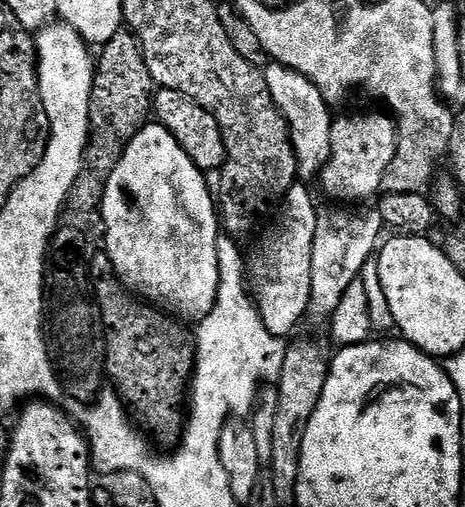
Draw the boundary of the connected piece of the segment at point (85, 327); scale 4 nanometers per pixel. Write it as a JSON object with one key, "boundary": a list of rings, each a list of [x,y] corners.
{"boundary":[[[122,30],[115,34],[115,38],[111,38],[111,42],[107,42],[100,49],[99,55],[95,60],[95,71],[93,73],[93,85],[91,86],[91,98],[89,99],[89,141],[85,147],[85,153],[83,154],[83,162],[81,163],[81,169],[79,170],[79,178],[75,178],[75,186],[71,186],[69,191],[69,197],[65,200],[65,209],[61,211],[61,216],[57,220],[57,231],[54,232],[53,237],[49,240],[48,255],[51,259],[48,261],[45,269],[45,286],[47,289],[47,315],[43,320],[43,331],[45,334],[45,345],[49,348],[49,358],[53,362],[54,369],[59,377],[60,383],[74,396],[77,400],[85,400],[89,402],[94,399],[95,393],[102,387],[101,379],[106,379],[107,373],[105,371],[105,327],[103,326],[103,318],[100,314],[100,306],[97,304],[97,299],[94,296],[94,289],[91,287],[89,270],[86,261],[80,260],[77,256],[84,256],[84,258],[90,258],[95,255],[96,252],[102,247],[105,238],[105,223],[103,222],[103,214],[101,213],[101,199],[103,194],[107,190],[107,182],[111,182],[111,174],[115,170],[115,166],[119,166],[119,158],[123,158],[123,154],[127,150],[127,146],[135,138],[135,134],[140,132],[147,123],[147,117],[151,112],[151,97],[155,92],[155,85],[151,74],[147,70],[147,62],[143,58],[141,53],[141,41],[137,39],[136,35],[132,31]]]}

